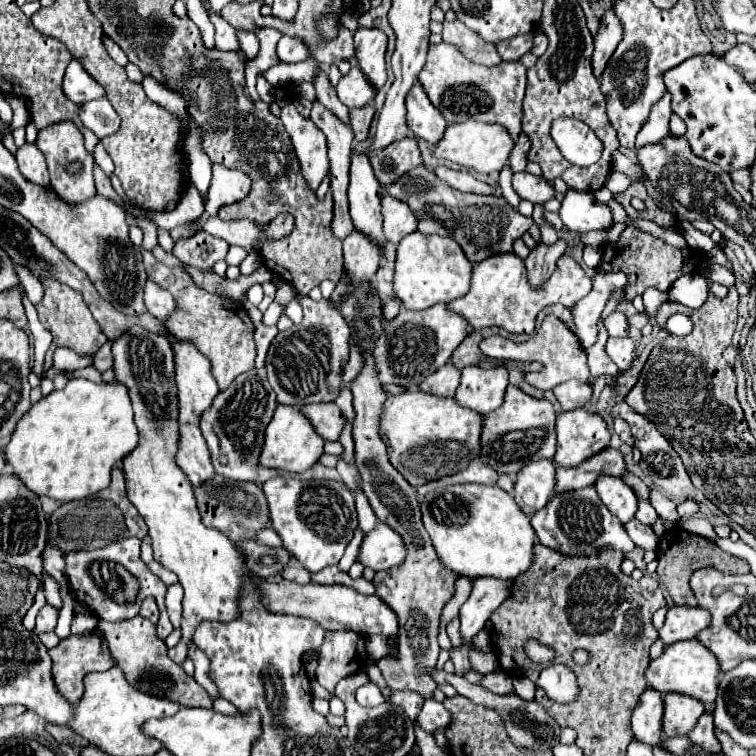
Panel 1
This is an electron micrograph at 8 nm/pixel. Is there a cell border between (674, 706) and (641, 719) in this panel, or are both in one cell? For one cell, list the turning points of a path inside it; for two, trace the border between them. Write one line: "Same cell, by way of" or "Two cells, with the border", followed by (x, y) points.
Two cells, with the border (662, 696), (662, 704), (664, 705), (661, 721), (663, 737)

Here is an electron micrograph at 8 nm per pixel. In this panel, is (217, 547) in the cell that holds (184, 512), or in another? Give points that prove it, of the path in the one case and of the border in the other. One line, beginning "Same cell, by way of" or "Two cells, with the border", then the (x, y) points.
Same cell, by way of (199, 533)

